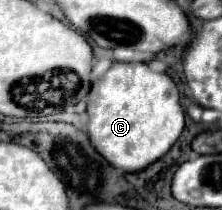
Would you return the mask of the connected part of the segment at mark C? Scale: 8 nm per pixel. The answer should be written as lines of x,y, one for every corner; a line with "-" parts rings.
113,63
93,85
87,105
87,133
91,145
121,173
139,173
167,155
181,137
185,113
171,77
155,73
147,63

